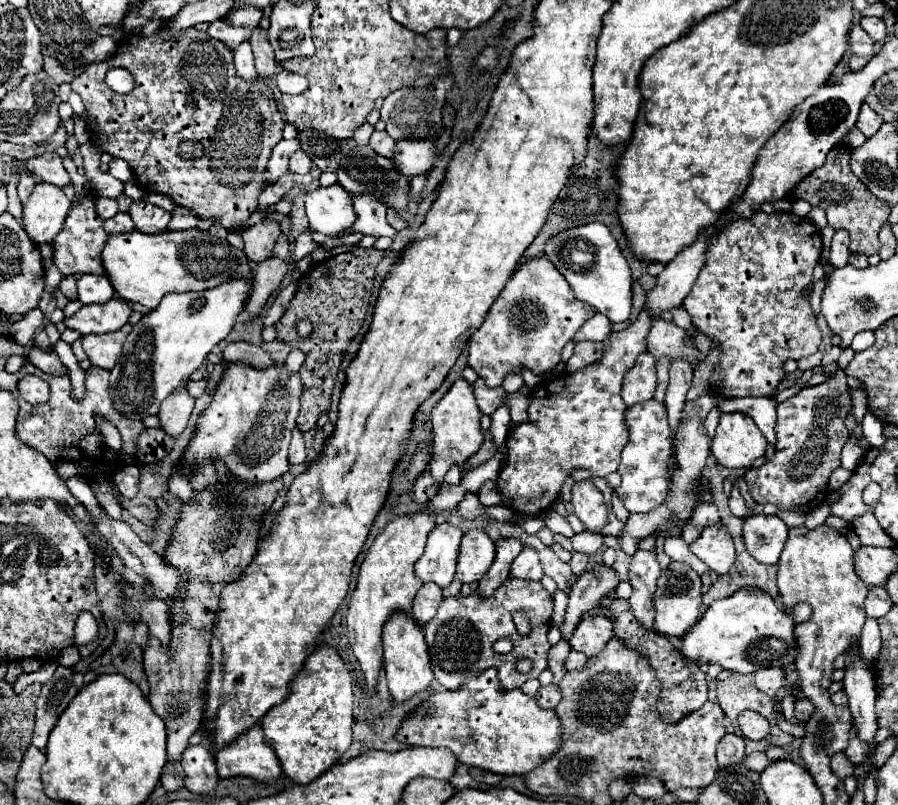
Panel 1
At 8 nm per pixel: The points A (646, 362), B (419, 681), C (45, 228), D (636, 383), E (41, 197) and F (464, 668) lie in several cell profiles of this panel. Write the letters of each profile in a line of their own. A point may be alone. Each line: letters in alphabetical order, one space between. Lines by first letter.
A D
B
C E
F

